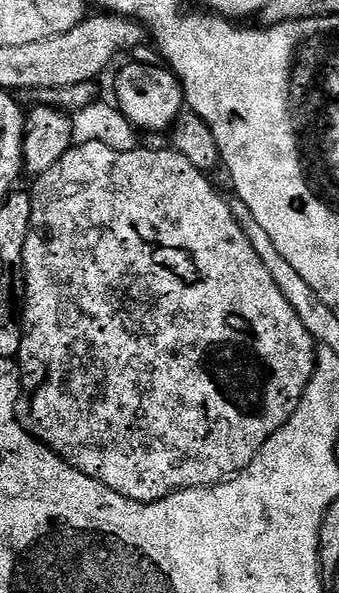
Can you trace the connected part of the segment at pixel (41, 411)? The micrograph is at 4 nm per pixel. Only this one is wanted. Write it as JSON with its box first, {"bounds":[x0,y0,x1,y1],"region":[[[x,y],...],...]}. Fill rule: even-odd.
{"bounds":[16,143,318,501],"region":[[[86,143],[85,145],[73,144],[72,148],[66,151],[66,155],[62,155],[62,159],[58,159],[58,163],[50,167],[50,171],[41,173],[35,178],[36,186],[30,189],[32,214],[28,228],[28,242],[24,248],[24,307],[22,310],[24,334],[18,354],[22,396],[19,403],[16,404],[16,412],[26,432],[43,445],[53,449],[71,469],[82,471],[82,475],[90,475],[90,479],[98,479],[98,483],[110,487],[110,491],[118,491],[118,495],[131,501],[161,501],[163,497],[169,497],[171,493],[179,493],[181,489],[202,489],[219,485],[221,481],[231,479],[241,473],[255,459],[261,447],[266,443],[266,439],[270,439],[270,435],[278,432],[294,415],[310,383],[312,372],[316,370],[318,356],[316,342],[308,334],[306,327],[302,327],[302,319],[298,319],[294,307],[286,303],[286,295],[278,291],[278,283],[274,283],[270,271],[266,271],[266,263],[258,259],[258,251],[254,251],[250,239],[246,239],[238,219],[232,214],[229,198],[224,198],[212,186],[212,181],[208,177],[211,176],[205,170],[194,167],[194,163],[186,159],[186,155],[176,152],[171,147],[165,147],[165,149],[137,147],[130,151],[115,153],[113,149],[106,147],[106,143]]]}

